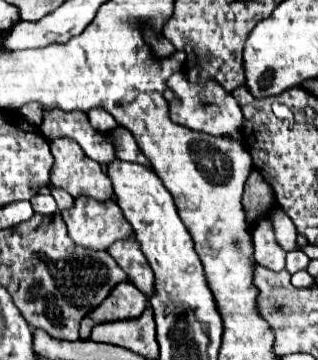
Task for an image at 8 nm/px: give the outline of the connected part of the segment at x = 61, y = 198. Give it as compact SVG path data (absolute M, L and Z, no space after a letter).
M49 186L49 188L51 188L51 196L55 198L59 210L69 210L69 208L75 206L75 200L73 200L71 194L67 194L65 190L59 190L59 188L55 188L55 186Z

